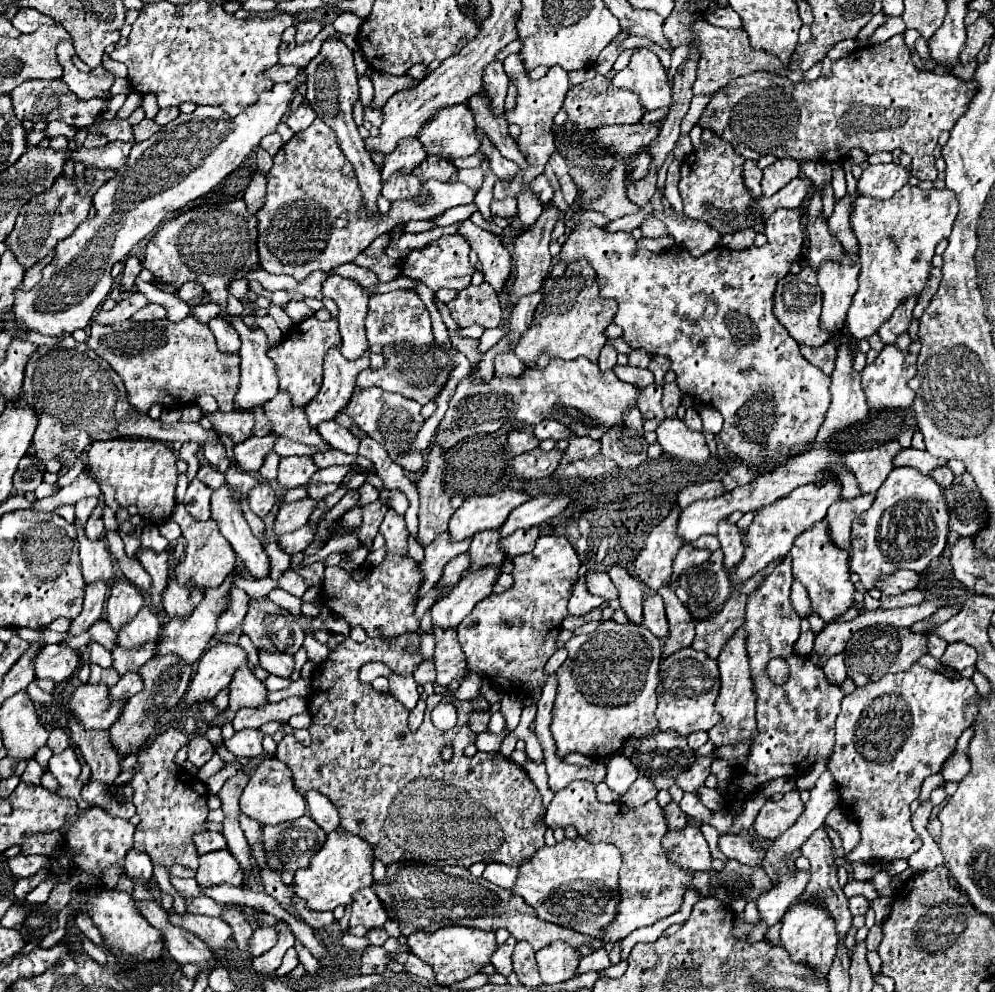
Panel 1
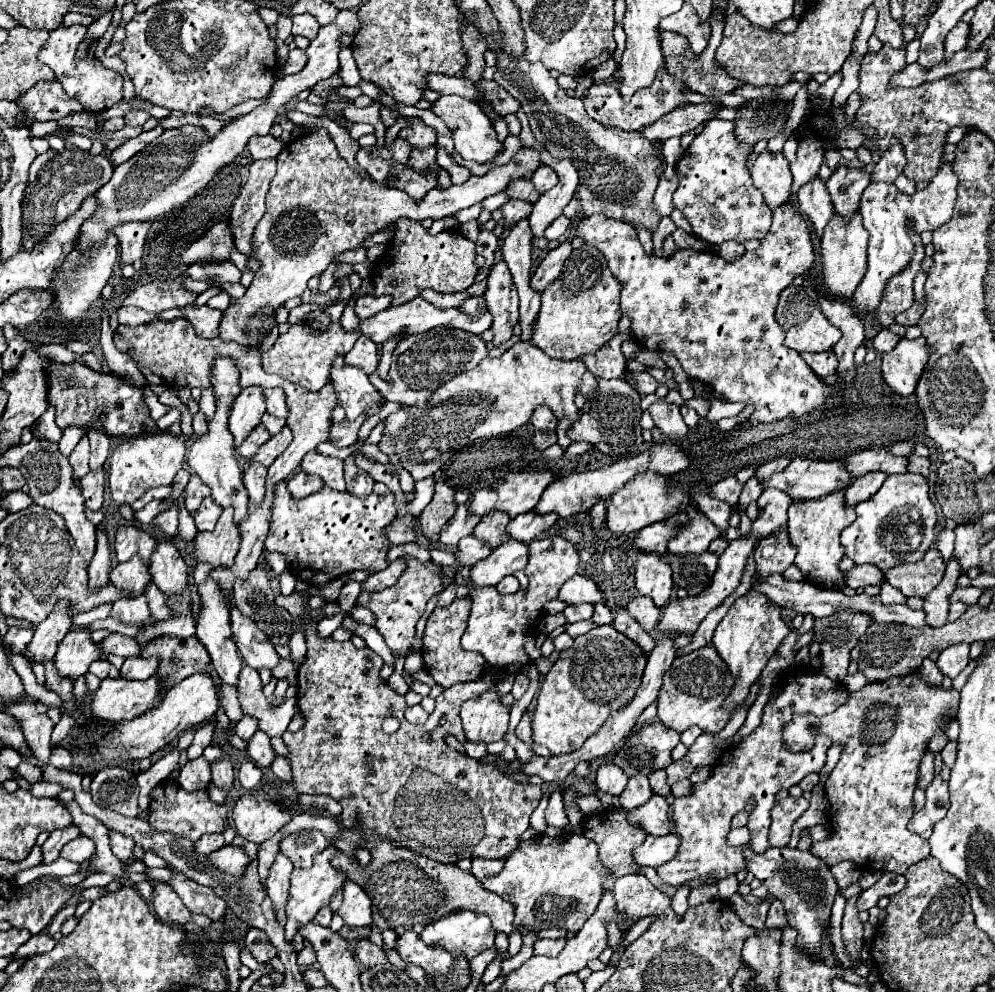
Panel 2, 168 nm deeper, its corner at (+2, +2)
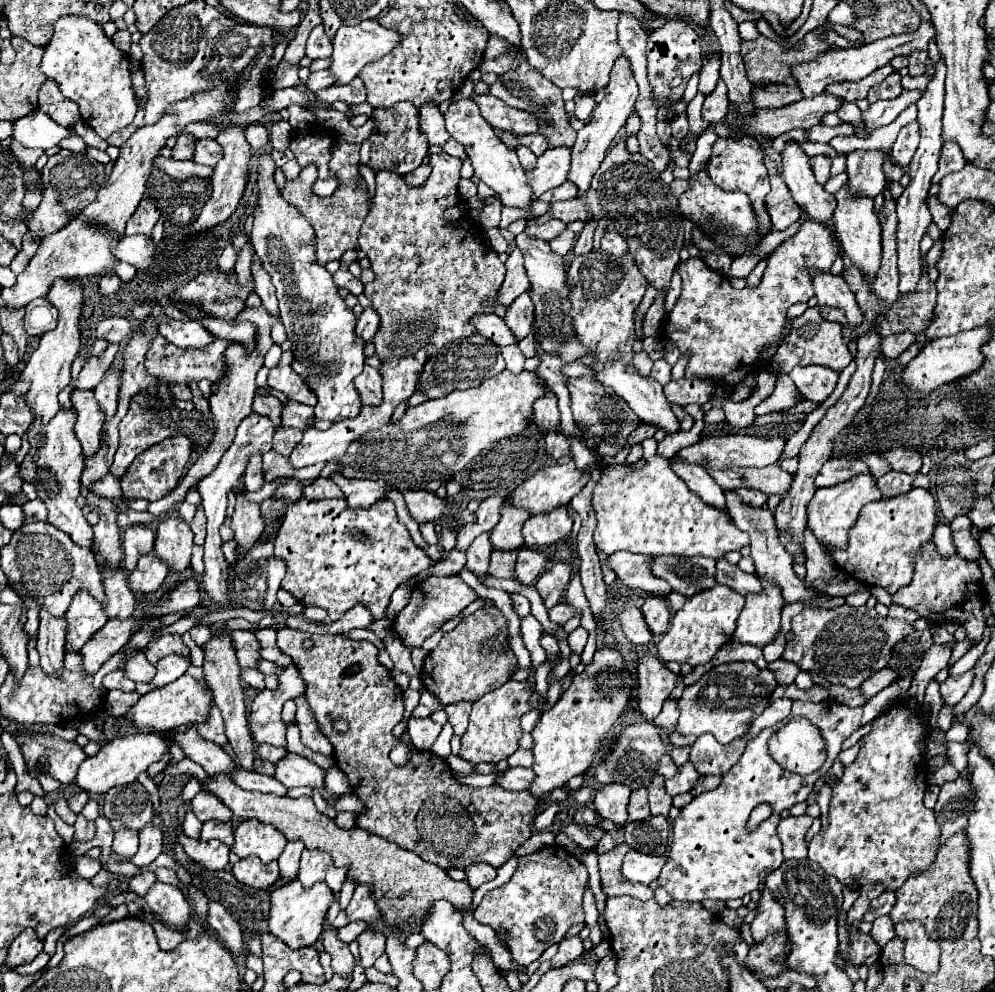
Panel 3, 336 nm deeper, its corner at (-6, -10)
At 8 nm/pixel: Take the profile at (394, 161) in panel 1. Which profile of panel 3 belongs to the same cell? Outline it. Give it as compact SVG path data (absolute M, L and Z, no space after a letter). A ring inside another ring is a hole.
M432 102L424 104L424 108L420 108L420 128L422 128L424 136L428 138L428 144L444 146L444 142L450 138L450 134L446 132L446 126L444 126L444 114Z

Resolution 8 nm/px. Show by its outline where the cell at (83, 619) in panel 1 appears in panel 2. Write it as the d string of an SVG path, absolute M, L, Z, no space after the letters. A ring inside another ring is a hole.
M98 526L98 546L96 546L96 554L88 566L88 586L90 590L100 590L102 586L108 584L108 572L110 572L110 546L108 546L108 536L100 530L102 526Z

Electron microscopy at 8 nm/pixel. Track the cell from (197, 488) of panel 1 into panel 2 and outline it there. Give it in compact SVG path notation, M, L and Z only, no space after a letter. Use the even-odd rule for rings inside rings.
M208 496L202 500L200 508L196 512L192 512L192 518L196 522L198 530L210 530L212 526L216 526L216 520L220 518L222 508Z

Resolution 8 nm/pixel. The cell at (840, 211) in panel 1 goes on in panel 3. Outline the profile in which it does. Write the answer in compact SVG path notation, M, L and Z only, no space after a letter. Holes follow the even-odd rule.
M854 150L848 154L848 182L850 190L864 196L878 196L886 186L886 174L882 170L886 150Z

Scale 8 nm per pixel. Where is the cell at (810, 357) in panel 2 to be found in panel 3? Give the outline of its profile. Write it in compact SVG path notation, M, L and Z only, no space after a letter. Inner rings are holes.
M796 366L790 372L790 378L806 400L824 402L836 388L838 372L820 366Z

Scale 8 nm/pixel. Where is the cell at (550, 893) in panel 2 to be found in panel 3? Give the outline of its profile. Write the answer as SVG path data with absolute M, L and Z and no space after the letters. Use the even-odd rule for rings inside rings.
M552 844L546 848L540 848L534 854L522 856L518 860L516 872L514 876L502 884L500 888L488 892L480 906L474 910L474 920L478 920L480 924L492 926L496 932L506 930L506 942L504 946L510 950L514 962L522 964L522 966L530 966L534 960L538 960L542 956L542 952L552 946L558 944L564 934L574 926L574 924L582 924L584 922L584 910L582 910L582 894L588 882L588 870L584 864L580 864L566 848Z

